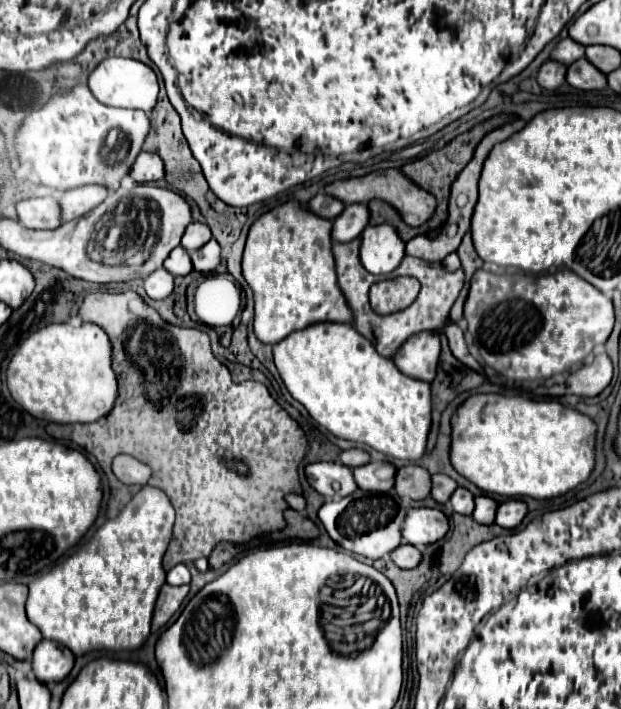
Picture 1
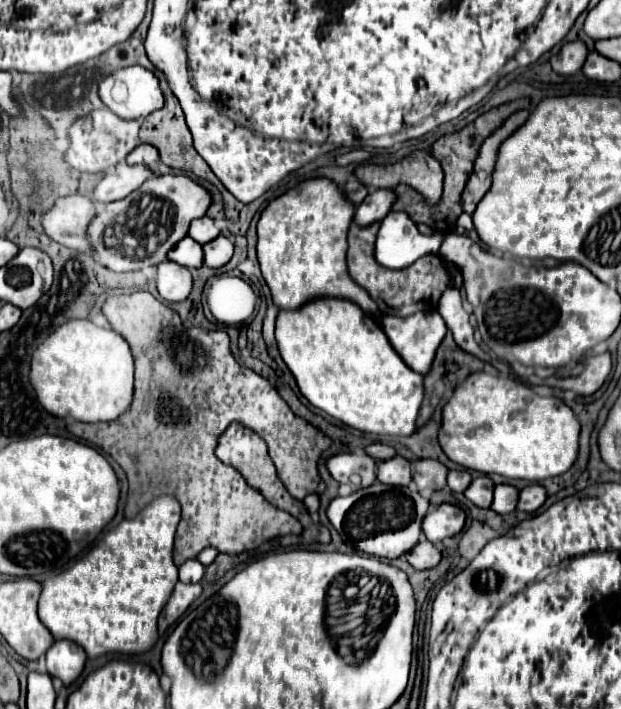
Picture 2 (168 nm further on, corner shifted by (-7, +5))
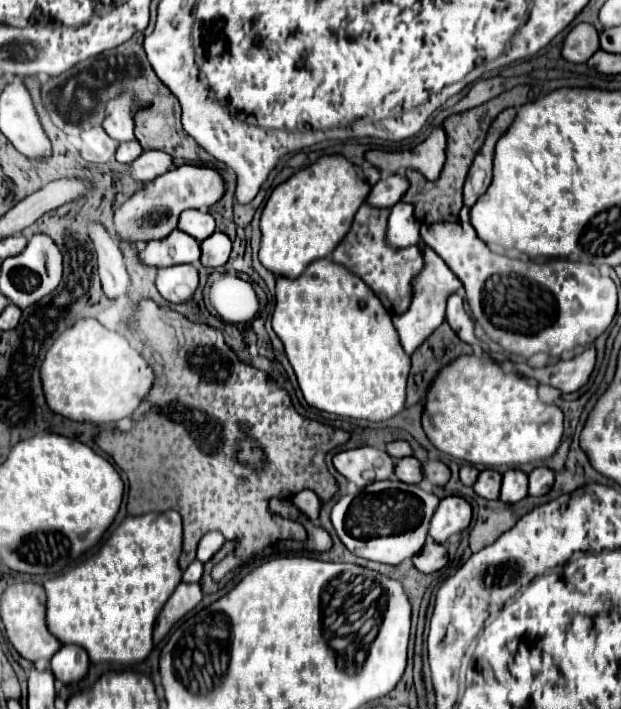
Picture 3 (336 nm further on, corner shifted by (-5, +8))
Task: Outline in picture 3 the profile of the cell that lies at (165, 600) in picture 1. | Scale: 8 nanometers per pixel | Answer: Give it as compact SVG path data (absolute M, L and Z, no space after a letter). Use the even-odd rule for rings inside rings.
M180 582L174 590L174 594L168 598L168 602L164 604L158 620L156 620L156 626L154 626L154 642L158 644L166 634L168 630L186 614L190 612L198 602L202 600L202 588L200 584L184 584Z

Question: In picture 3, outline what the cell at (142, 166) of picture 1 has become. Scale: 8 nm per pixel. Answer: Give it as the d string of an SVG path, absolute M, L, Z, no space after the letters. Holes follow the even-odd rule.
M132 140L132 142L122 142L122 144L118 146L118 150L116 150L116 160L122 162L122 164L130 164L130 162L136 160L142 152L144 152L144 150L142 150L140 142L136 142L136 140Z

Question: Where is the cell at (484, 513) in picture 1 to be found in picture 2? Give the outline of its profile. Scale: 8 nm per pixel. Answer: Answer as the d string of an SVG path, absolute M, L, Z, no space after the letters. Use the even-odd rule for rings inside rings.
M496 485L494 489L494 503L492 503L492 509L500 515L506 515L506 513L512 513L518 505L518 489L512 487L512 485Z

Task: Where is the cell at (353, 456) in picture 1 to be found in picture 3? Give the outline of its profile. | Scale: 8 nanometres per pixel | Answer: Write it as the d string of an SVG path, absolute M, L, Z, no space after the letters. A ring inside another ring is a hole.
M396 440L396 442L386 444L386 452L388 452L392 458L412 456L412 448L410 448L410 444L408 444L408 442L404 442L404 440Z

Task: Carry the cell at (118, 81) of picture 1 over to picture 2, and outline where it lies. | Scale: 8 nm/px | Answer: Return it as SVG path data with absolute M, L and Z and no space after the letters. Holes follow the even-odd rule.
M140 65L118 69L106 77L100 83L100 99L114 115L138 121L164 105L158 79Z

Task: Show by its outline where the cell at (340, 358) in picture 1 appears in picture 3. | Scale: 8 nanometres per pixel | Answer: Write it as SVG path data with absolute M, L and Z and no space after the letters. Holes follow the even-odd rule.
M322 260L292 282L276 278L272 328L284 344L310 406L368 422L386 422L404 410L410 358L400 350L400 340L382 302L344 266Z

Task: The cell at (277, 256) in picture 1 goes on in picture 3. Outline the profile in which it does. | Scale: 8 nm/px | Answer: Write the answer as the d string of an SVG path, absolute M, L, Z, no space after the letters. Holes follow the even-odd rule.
M324 156L316 164L296 172L286 182L276 186L274 192L270 194L270 198L262 210L262 218L260 218L262 242L260 242L258 258L264 264L264 268L270 270L274 276L292 280L292 278L302 276L304 270L312 262L330 258L334 248L348 234L348 230L352 226L352 218L354 218L356 210L362 206L362 202L366 200L368 190L370 190L370 186L362 178L358 178L354 166L348 160L344 160L342 156Z

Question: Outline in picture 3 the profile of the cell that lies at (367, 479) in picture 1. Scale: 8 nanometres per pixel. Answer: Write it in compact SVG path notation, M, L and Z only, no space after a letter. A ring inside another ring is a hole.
M406 456L394 462L394 476L406 484L418 484L422 480L422 464L414 456Z

